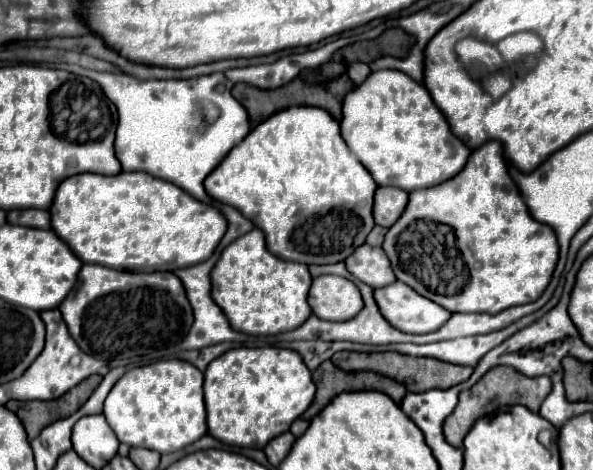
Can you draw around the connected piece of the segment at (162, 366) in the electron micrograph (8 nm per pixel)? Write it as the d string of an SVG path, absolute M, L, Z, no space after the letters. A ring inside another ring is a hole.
M164 359L130 369L106 397L104 417L120 443L158 453L180 451L206 435L202 373L180 359Z

